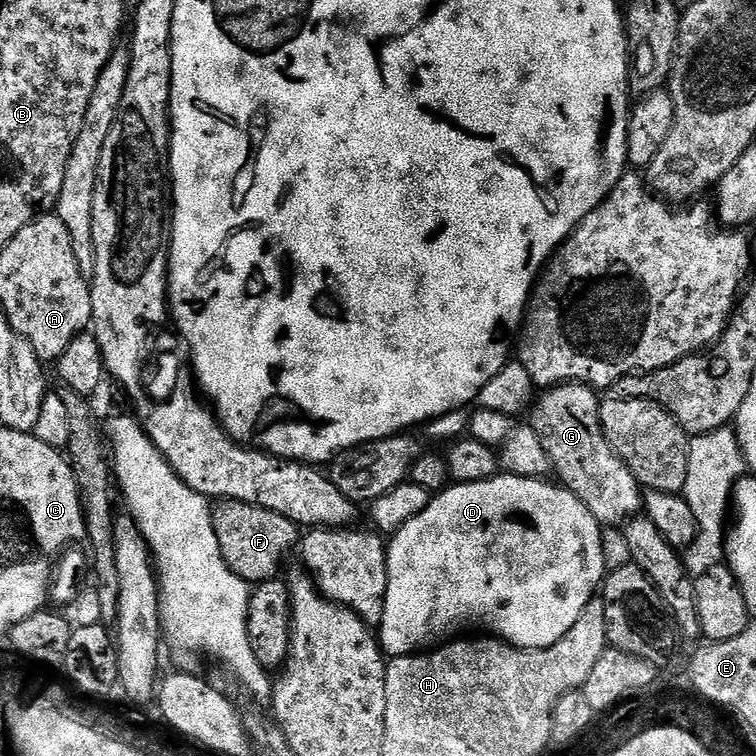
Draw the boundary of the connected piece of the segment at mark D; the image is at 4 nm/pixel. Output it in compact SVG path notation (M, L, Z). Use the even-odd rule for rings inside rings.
M497 474L492 480L474 482L473 484L453 483L443 492L433 495L428 501L426 510L406 526L402 526L391 537L388 549L388 585L386 586L386 606L382 622L378 626L380 647L389 657L410 656L425 650L431 650L445 642L451 641L457 634L468 634L471 628L481 628L481 633L505 640L515 648L549 648L558 642L578 622L578 614L601 591L606 575L604 566L604 537L602 525L586 510L586 506L573 492L555 483L548 484L547 479L531 480L521 476Z

